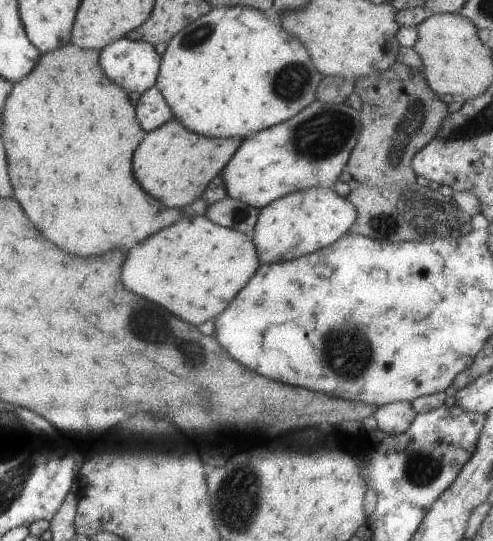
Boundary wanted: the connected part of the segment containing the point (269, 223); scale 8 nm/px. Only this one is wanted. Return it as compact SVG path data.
M310 188L283 195L261 207L250 236L259 263L278 263L334 243L347 233L356 216L355 207L333 189Z

